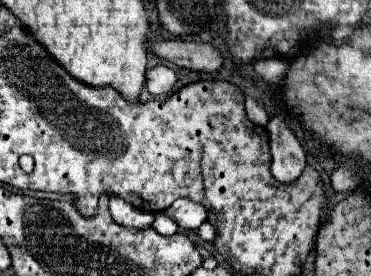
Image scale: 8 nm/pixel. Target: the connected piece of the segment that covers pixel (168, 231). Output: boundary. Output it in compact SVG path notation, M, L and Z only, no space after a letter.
M155 215L155 221L153 221L153 229L161 235L161 237L171 237L179 231L179 227L175 227L175 221L171 221L169 217L163 217L163 215Z

